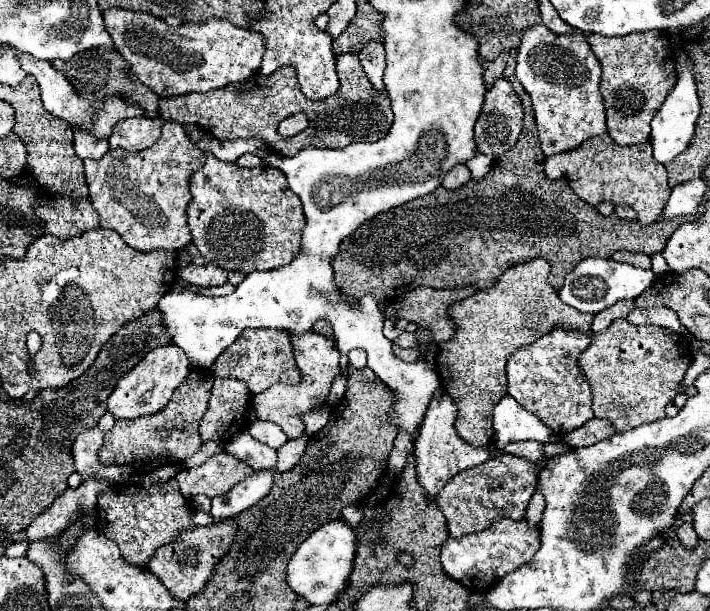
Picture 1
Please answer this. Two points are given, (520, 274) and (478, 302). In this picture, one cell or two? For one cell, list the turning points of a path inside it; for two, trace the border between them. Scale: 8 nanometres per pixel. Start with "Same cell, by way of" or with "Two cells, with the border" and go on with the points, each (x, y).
Same cell, by way of (498, 288)

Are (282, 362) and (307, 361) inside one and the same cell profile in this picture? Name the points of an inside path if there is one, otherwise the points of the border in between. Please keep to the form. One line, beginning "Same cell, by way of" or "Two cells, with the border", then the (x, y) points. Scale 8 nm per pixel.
Two cells, with the border (253, 394), (263, 392), (267, 387), (279, 383), (286, 383), (290, 386), (300, 383), (301, 374), (295, 361), (290, 337)

